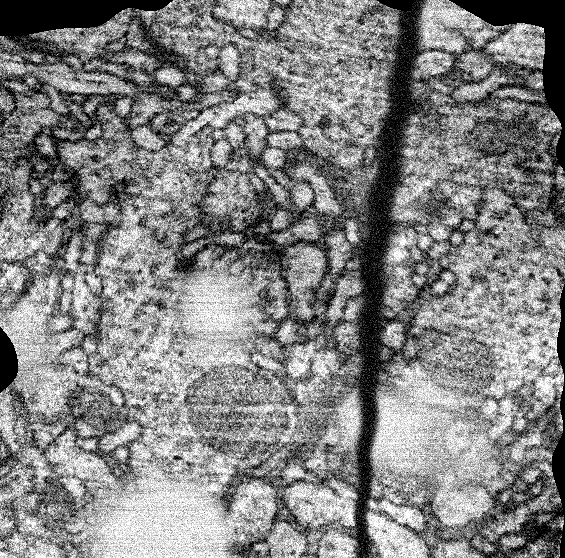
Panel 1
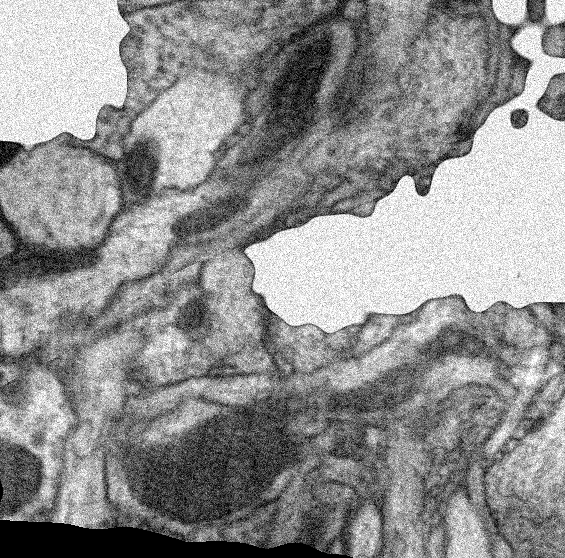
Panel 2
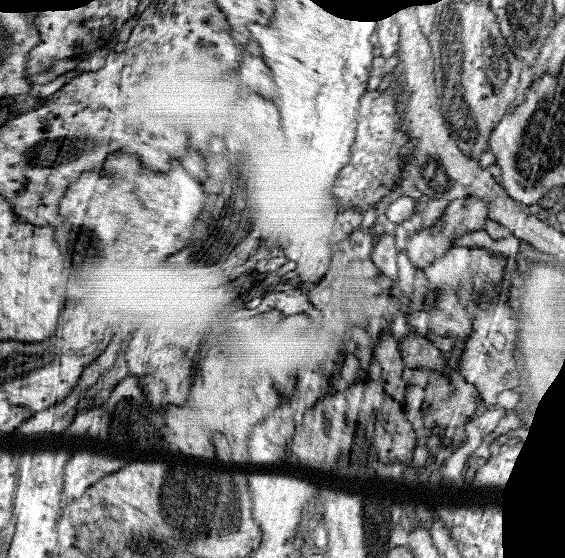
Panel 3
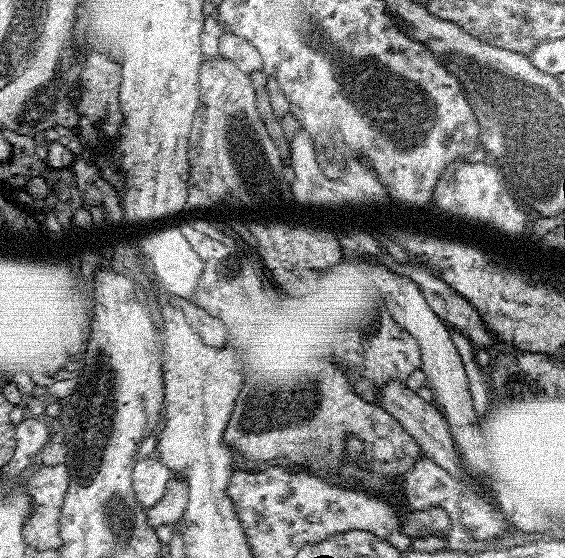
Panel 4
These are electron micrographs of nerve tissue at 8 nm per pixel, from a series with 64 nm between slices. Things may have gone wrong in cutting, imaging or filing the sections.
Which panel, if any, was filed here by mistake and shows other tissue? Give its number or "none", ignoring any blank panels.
1

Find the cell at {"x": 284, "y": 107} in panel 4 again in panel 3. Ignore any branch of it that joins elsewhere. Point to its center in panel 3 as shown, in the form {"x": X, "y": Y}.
{"x": 199, "y": 132}

